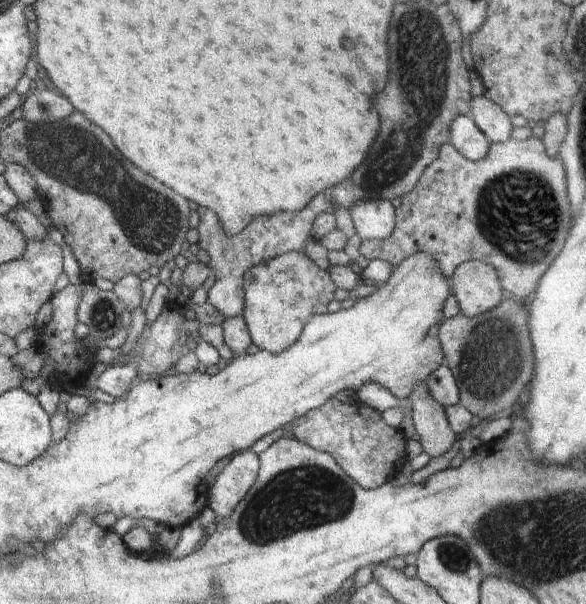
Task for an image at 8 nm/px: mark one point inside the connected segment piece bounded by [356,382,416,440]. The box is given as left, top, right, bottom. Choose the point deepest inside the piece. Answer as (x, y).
(374, 395)

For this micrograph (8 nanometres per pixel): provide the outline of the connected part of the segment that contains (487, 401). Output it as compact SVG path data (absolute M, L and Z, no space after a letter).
M503 298L501 303L475 317L467 317L462 312L444 319L439 324L439 341L443 350L445 364L455 378L459 390L459 404L480 419L502 415L502 410L514 406L524 386L530 384L534 372L532 344L528 340L528 308L514 302L512 298Z

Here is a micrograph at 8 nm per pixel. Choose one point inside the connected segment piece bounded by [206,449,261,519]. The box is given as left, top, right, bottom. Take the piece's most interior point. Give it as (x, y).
(238, 476)

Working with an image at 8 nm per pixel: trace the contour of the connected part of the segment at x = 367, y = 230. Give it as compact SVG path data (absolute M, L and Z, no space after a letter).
M364 199L356 203L349 211L355 232L363 240L382 240L394 230L396 211L389 200Z

